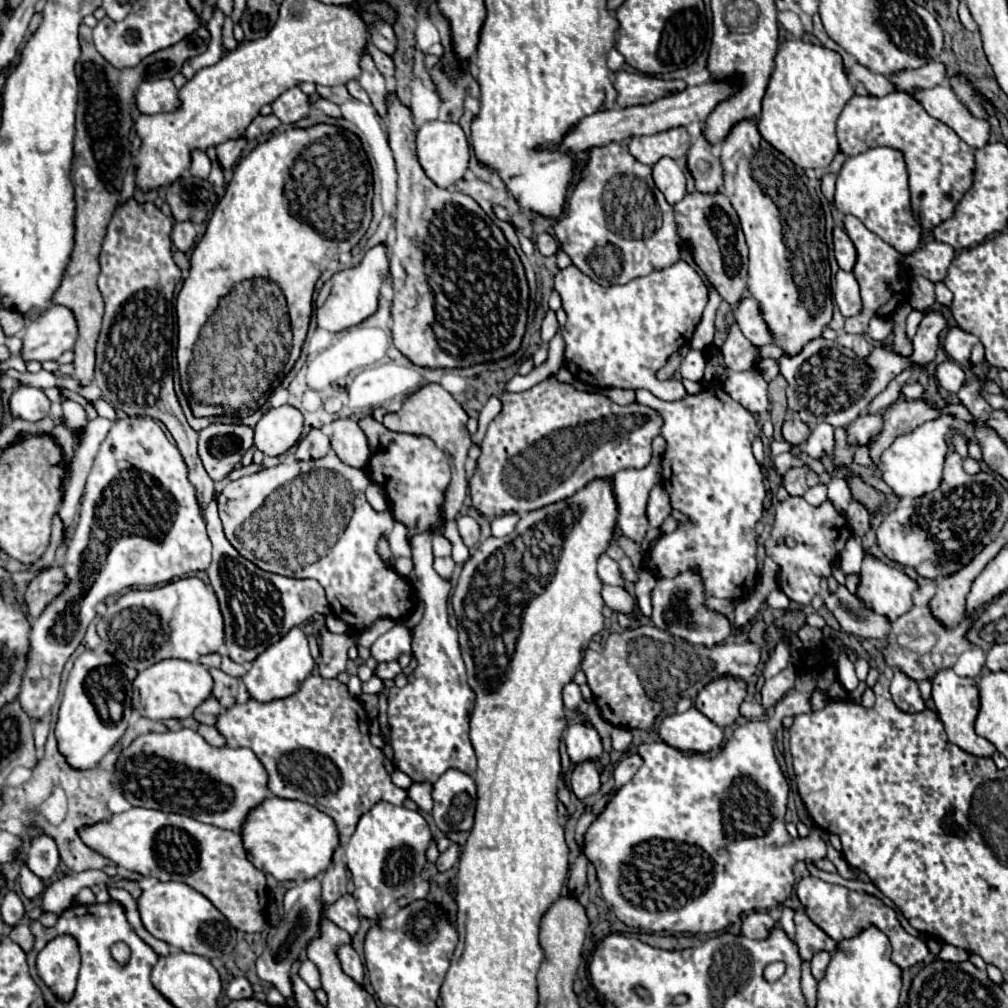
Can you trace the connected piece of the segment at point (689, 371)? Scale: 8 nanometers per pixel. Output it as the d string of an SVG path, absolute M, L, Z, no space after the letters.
M690 350L690 352L686 354L686 358L682 360L682 364L680 364L680 374L682 374L682 378L700 382L700 380L702 380L702 374L704 374L704 364L706 364L706 362L704 362L702 352Z

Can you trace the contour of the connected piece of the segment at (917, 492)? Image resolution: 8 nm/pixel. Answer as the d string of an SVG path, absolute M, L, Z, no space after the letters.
M950 414L928 420L920 428L916 428L914 432L896 438L894 444L882 454L884 482L896 492L896 496L920 498L920 496L930 494L936 488L940 488L944 458L946 458L946 452L948 452L946 432L948 432L952 420L954 420L954 416L950 416Z

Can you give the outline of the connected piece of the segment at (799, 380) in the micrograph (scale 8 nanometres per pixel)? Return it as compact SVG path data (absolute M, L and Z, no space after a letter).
M928 310L912 340L910 356L900 356L890 346L878 346L870 350L868 358L858 362L852 350L820 336L808 342L804 350L800 350L800 354L794 356L784 354L780 346L762 346L760 358L774 358L778 362L780 374L788 380L788 406L800 416L802 422L806 422L808 426L828 422L834 428L842 428L856 420L870 406L874 396L878 396L888 386L888 382L894 380L908 366L926 368L936 358L938 334L944 326L946 320L938 312Z

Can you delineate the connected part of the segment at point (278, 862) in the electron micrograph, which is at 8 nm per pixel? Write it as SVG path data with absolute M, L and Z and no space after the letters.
M276 796L266 798L248 814L240 836L250 862L276 880L310 880L318 876L332 864L332 854L340 842L336 824L324 812L316 810L316 806Z

